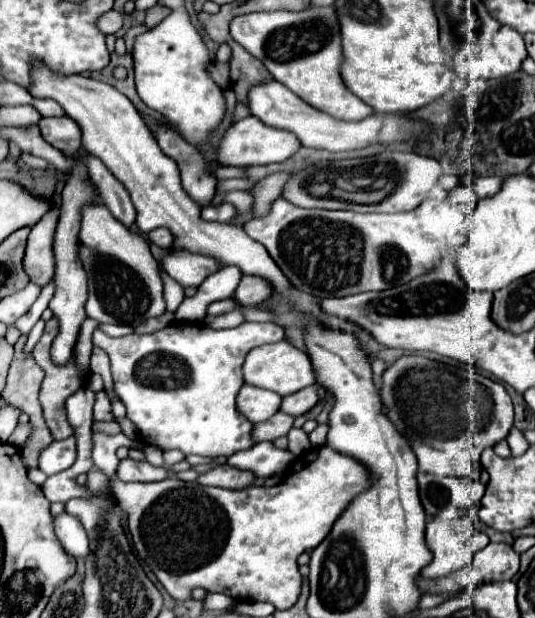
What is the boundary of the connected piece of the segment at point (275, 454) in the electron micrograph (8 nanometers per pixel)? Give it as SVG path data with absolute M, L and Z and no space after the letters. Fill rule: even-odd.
M258 442L252 450L232 454L228 458L228 464L238 470L248 470L258 478L270 478L276 472L286 470L292 460L294 454L274 448L272 442Z

